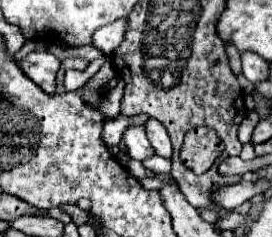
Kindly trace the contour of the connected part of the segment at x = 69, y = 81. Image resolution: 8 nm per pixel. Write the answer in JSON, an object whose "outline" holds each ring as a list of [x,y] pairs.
{"outline":[[[105,57],[95,59],[89,62],[84,71],[68,70],[64,76],[64,86],[67,91],[75,91],[84,86],[92,78],[105,62]]]}

